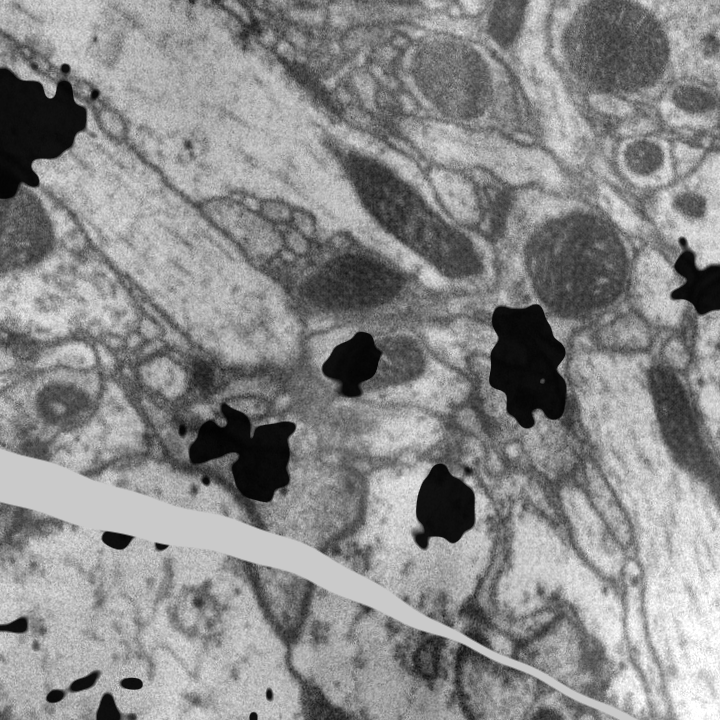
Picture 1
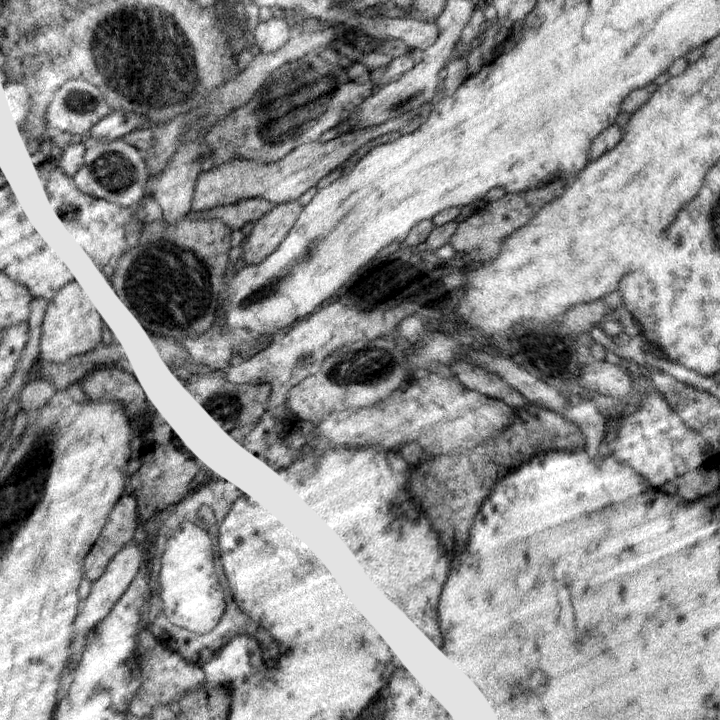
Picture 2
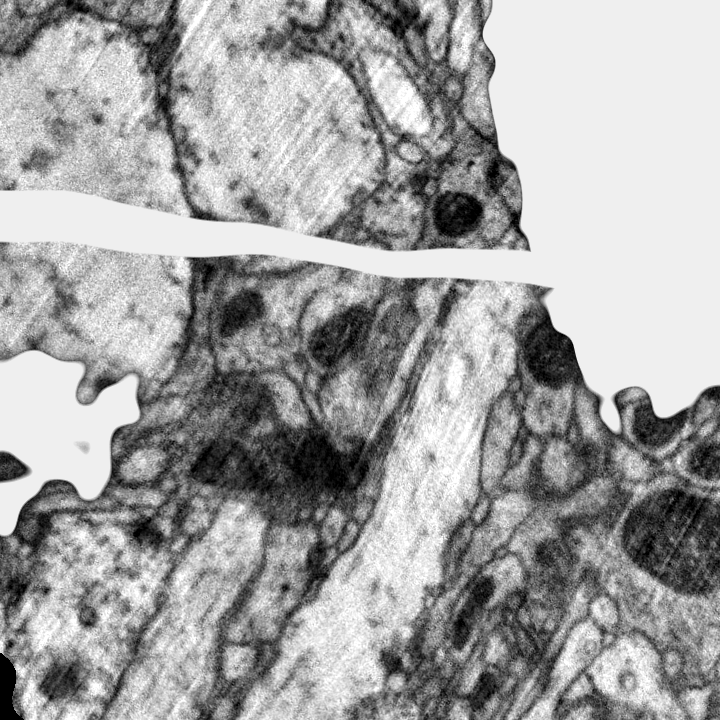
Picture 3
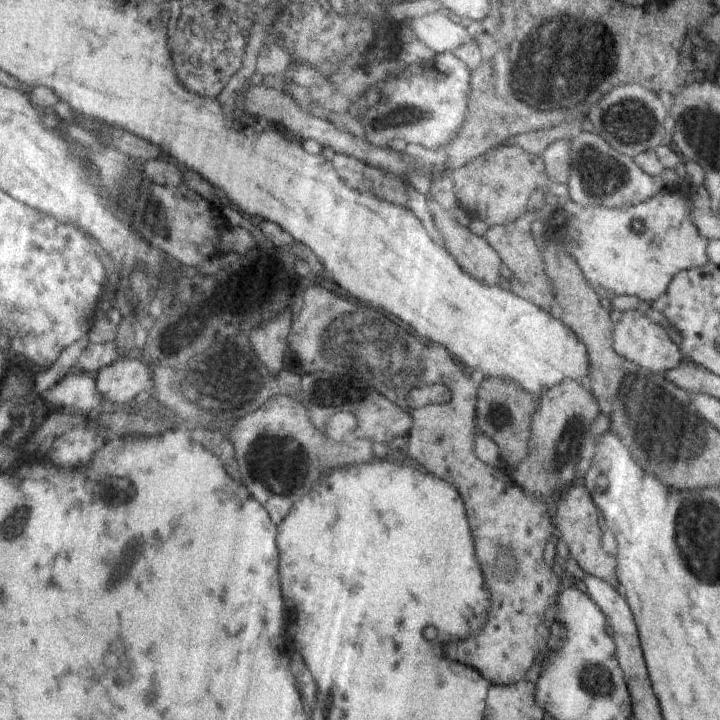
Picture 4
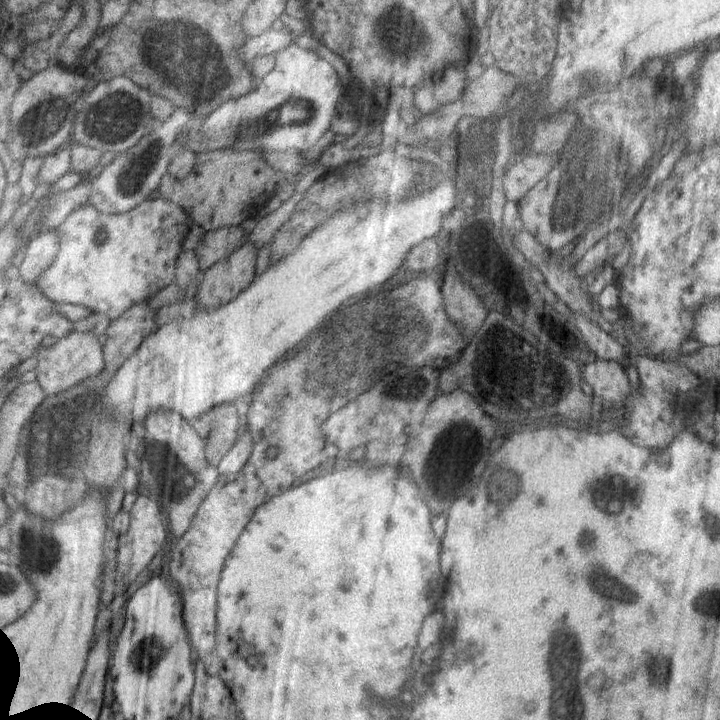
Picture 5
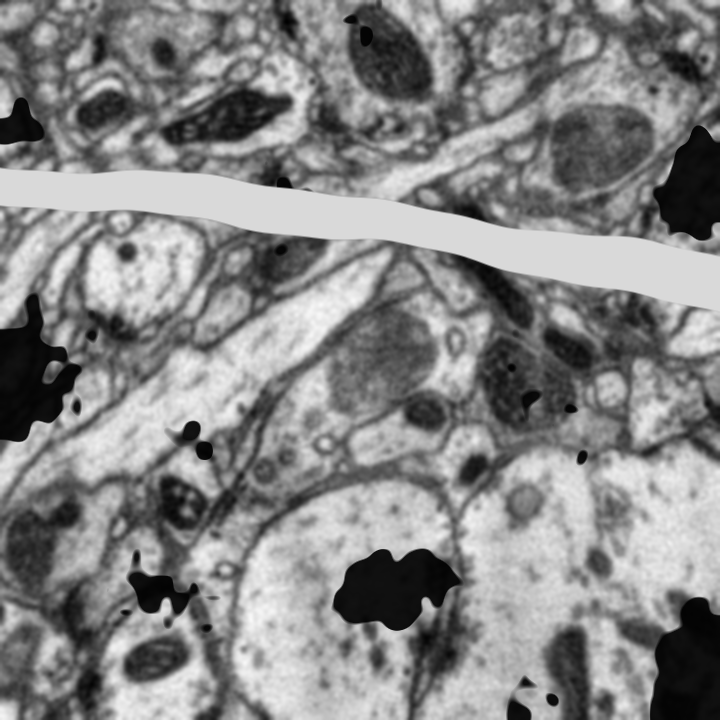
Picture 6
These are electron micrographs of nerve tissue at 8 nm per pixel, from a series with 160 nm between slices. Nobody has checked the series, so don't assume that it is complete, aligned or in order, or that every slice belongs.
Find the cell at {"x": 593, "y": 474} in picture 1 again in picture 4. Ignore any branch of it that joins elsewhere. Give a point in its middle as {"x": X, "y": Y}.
{"x": 576, "y": 519}

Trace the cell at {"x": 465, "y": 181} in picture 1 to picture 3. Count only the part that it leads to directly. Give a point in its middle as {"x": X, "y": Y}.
{"x": 503, "y": 421}

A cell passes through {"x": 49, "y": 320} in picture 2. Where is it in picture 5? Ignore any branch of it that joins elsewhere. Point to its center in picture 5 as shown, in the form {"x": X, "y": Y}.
{"x": 77, "y": 357}

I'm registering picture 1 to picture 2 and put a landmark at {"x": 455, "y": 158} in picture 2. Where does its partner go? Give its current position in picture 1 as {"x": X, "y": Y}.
{"x": 281, "y": 152}

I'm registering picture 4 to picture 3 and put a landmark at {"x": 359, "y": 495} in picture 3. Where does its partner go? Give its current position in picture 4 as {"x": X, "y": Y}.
{"x": 299, "y": 262}

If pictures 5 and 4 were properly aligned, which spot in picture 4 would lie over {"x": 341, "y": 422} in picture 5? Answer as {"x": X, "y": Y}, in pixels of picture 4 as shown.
{"x": 378, "y": 417}

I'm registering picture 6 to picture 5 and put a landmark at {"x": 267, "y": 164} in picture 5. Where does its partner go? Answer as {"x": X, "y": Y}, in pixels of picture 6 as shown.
{"x": 265, "y": 151}

